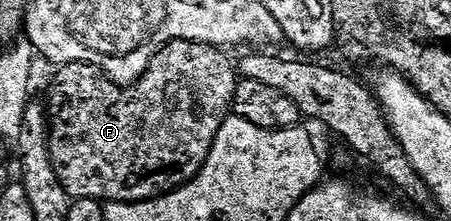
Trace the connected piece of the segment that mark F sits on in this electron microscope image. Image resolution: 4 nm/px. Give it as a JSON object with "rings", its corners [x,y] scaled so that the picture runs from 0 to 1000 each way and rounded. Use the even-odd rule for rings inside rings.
{"rings":[[[384,181],[379,199],[368,199],[333,271],[333,294],[324,303],[324,326],[306,357],[302,380],[273,389],[237,344],[224,308],[211,290],[184,290],[180,281],[157,281],[135,294],[120,344],[120,385],[111,398],[111,452],[106,448],[106,557],[111,566],[111,692],[120,733],[120,765],[142,842],[146,873],[157,896],[184,887],[206,905],[228,914],[295,914],[299,905],[341,905],[348,887],[368,887],[386,869],[415,814],[430,810],[452,751],[461,697],[475,656],[479,606],[488,570],[512,520],[519,466],[519,412],[532,357],[523,321],[521,276],[501,258],[503,240],[494,222],[479,217],[470,199],[446,199],[432,181]]]}

